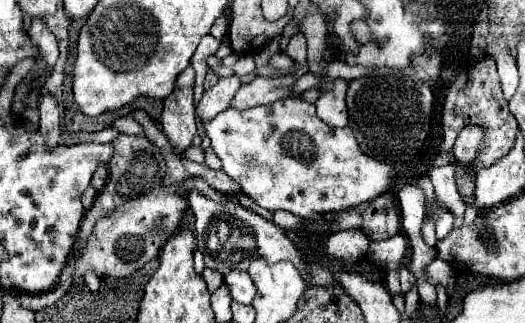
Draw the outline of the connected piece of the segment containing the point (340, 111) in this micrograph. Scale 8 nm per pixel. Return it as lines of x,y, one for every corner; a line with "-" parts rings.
335,79
329,83
321,83
321,97
315,101
317,115
333,125
333,127
345,127
347,125
347,81

